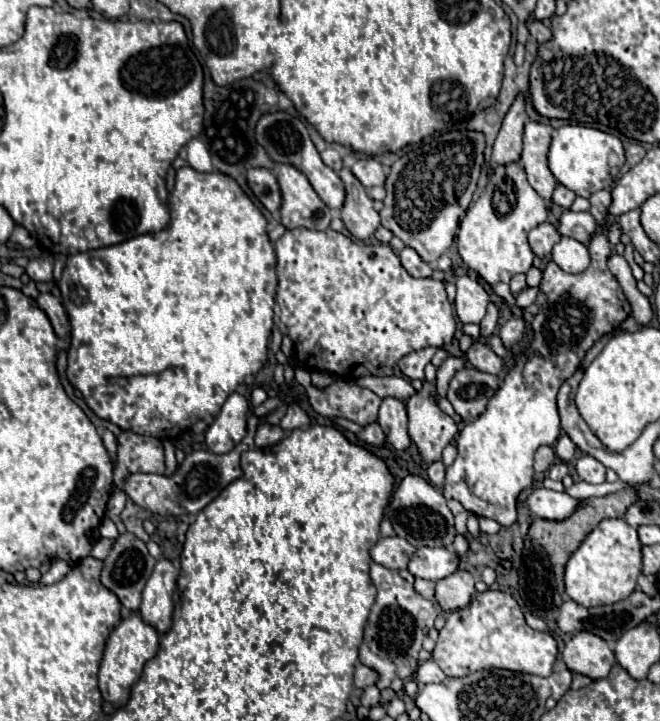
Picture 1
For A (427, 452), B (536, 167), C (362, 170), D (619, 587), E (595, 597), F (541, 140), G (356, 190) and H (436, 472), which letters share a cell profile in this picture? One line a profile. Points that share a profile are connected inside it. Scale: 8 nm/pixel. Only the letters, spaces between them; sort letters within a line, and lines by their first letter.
A
B F
C
D E
G
H

